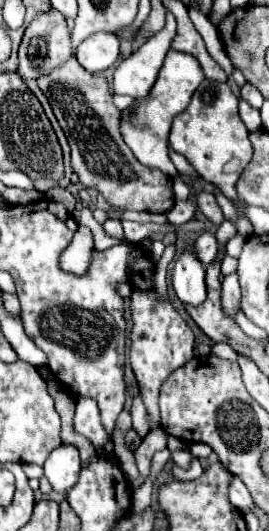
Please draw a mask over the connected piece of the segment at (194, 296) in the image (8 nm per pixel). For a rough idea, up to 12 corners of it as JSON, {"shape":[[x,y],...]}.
{"shape":[[193,242],[173,268],[181,302],[199,306],[205,298],[205,266]]}

